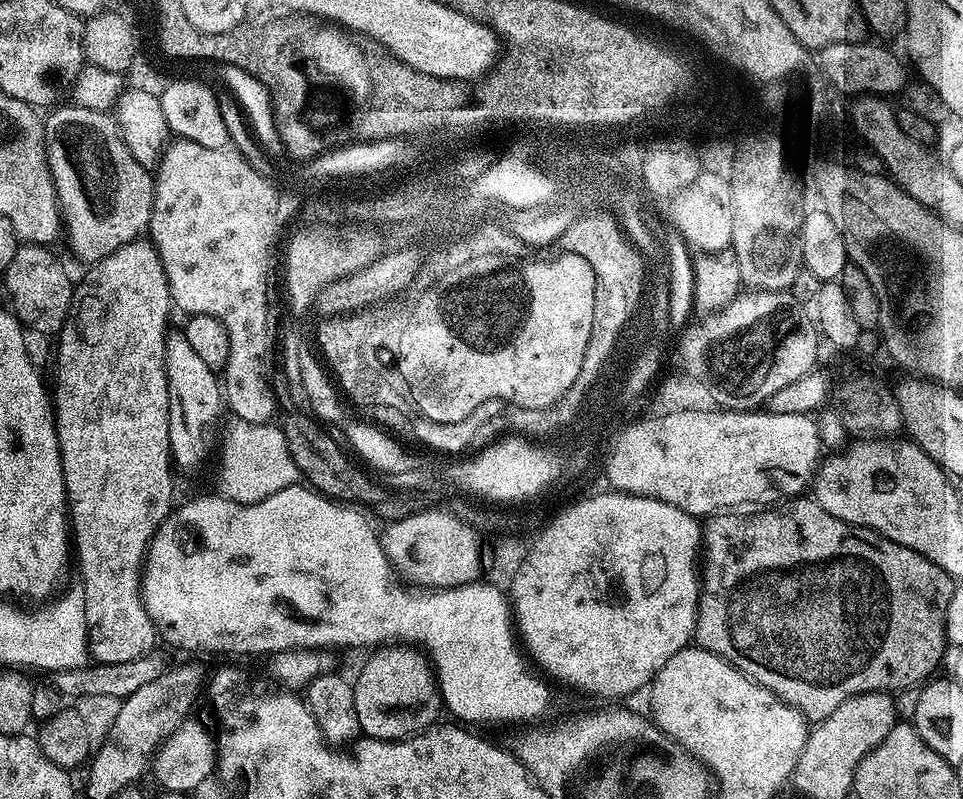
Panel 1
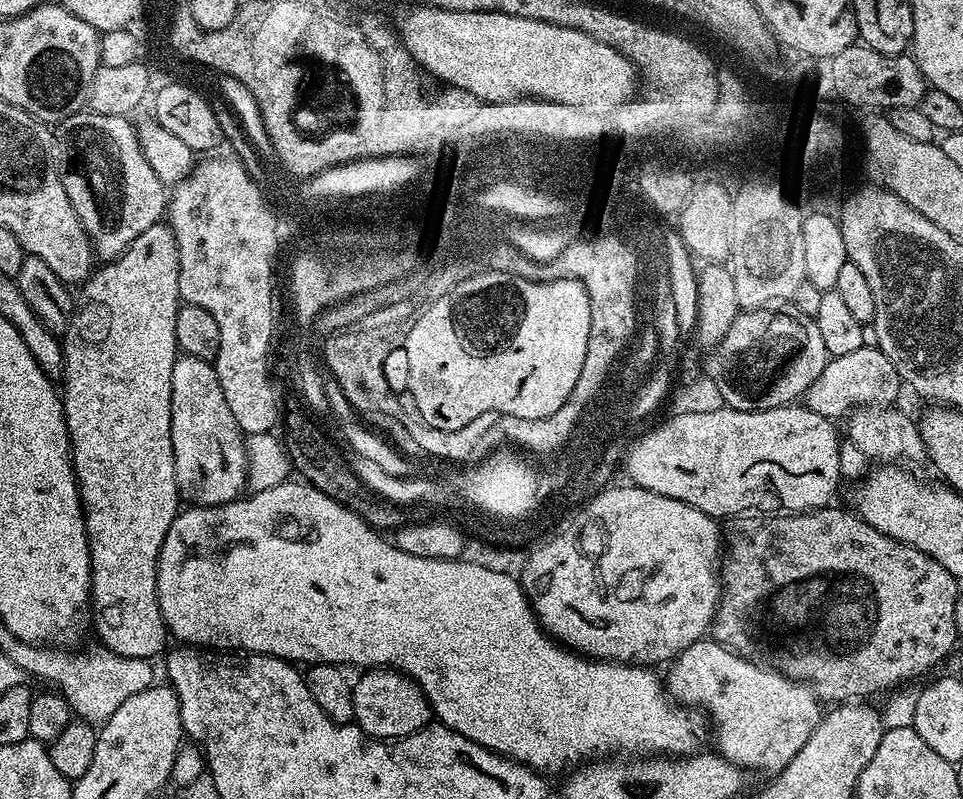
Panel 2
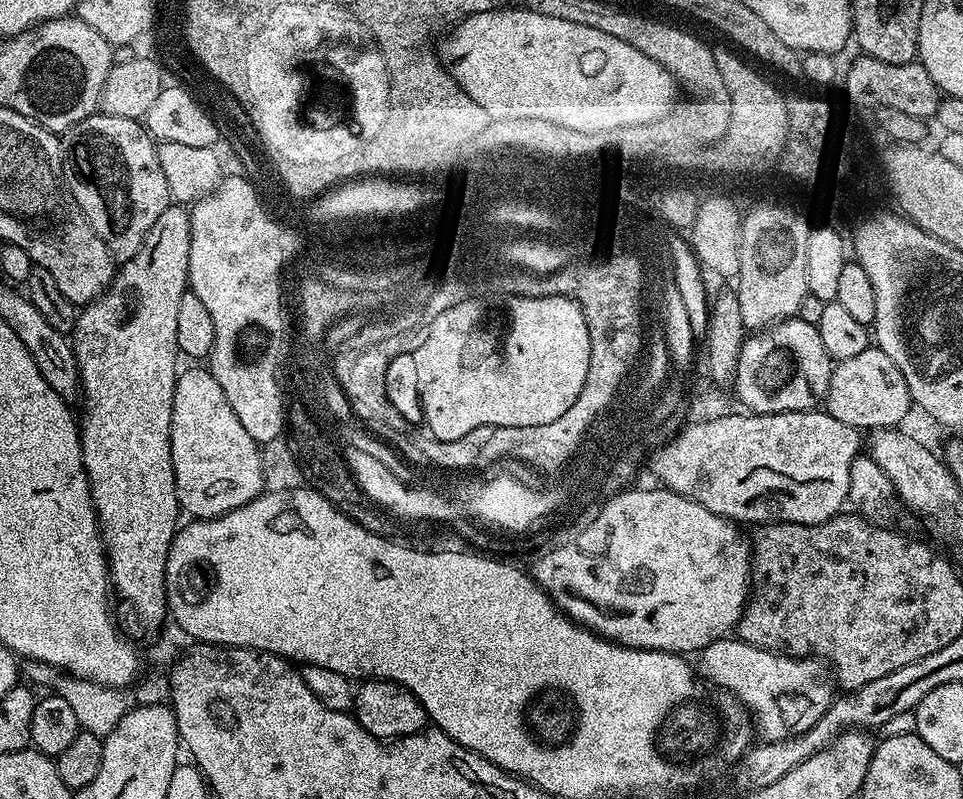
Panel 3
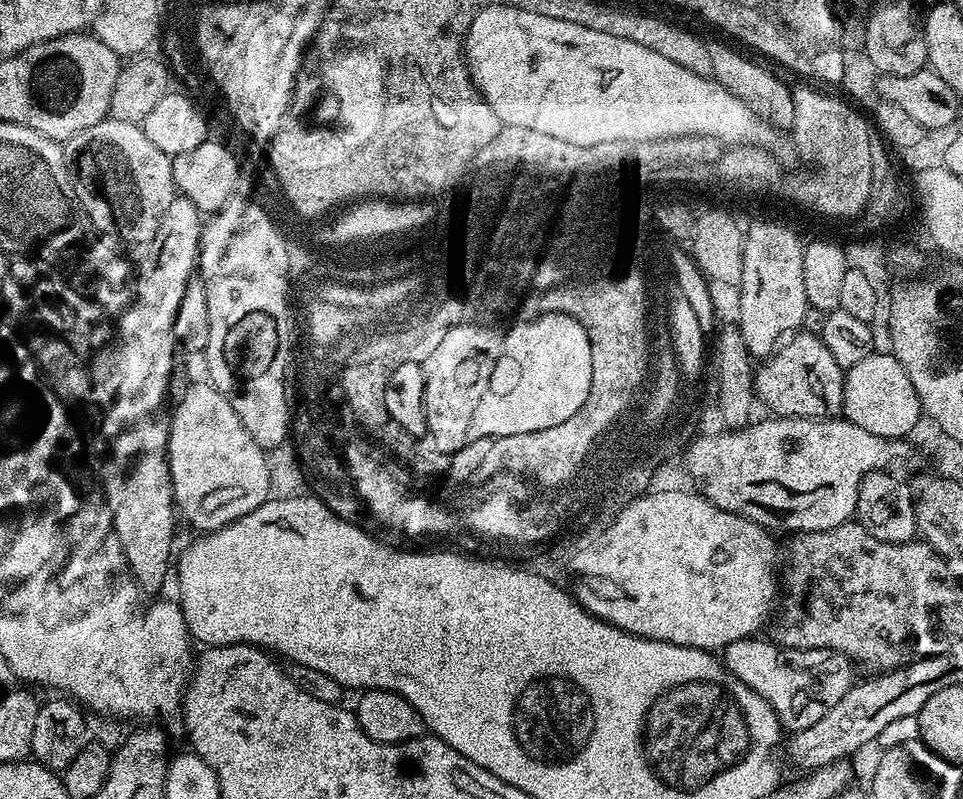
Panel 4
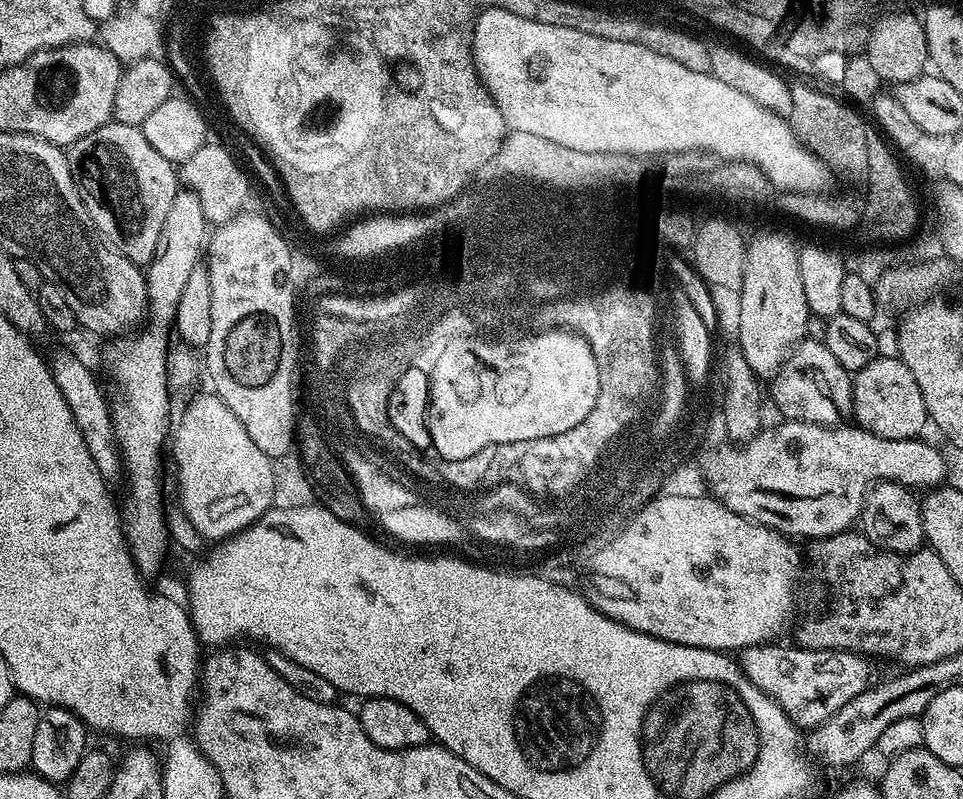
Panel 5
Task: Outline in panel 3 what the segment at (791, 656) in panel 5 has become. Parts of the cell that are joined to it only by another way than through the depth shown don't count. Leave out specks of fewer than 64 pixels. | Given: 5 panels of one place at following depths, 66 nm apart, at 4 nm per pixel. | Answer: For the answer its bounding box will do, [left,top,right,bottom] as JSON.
[698,638,834,742]

